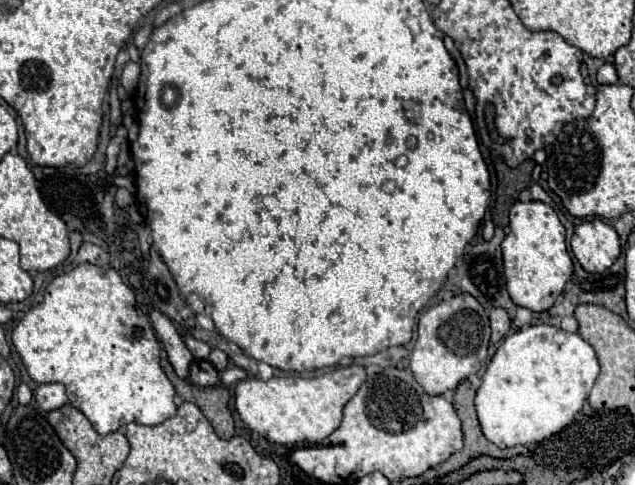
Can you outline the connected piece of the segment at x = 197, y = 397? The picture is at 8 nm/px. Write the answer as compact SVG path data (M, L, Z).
M161 351L161 367L163 367L165 375L171 379L171 383L175 385L177 395L183 401L195 403L203 411L203 415L211 421L211 425L215 427L215 433L221 439L231 439L235 433L235 423L233 423L231 411L227 407L227 403L229 403L227 387L197 387L189 381L179 379L175 375L165 351Z

